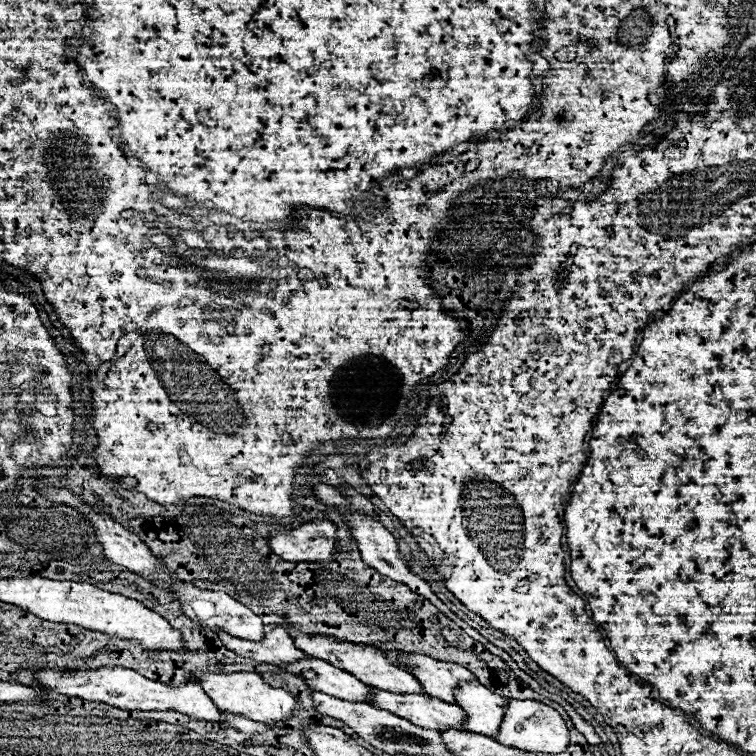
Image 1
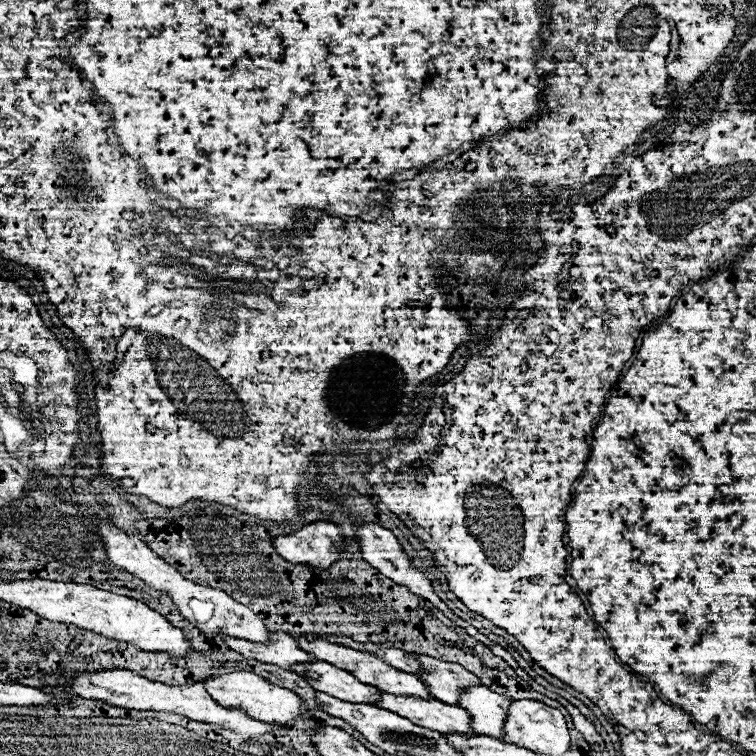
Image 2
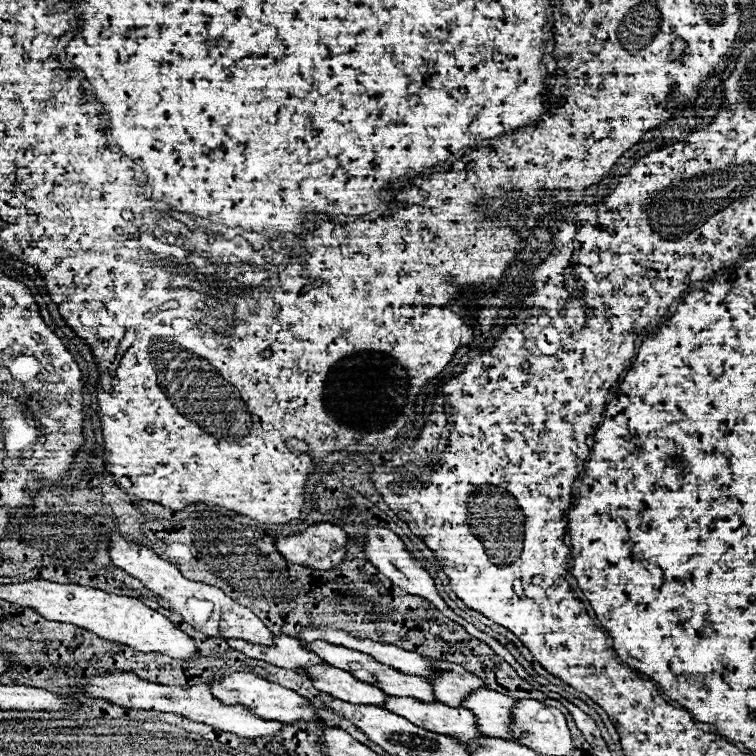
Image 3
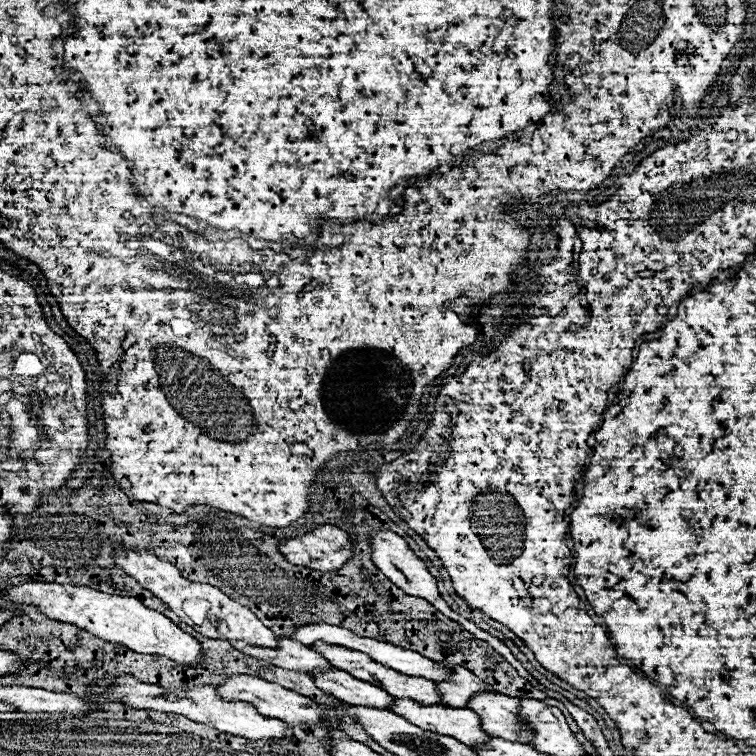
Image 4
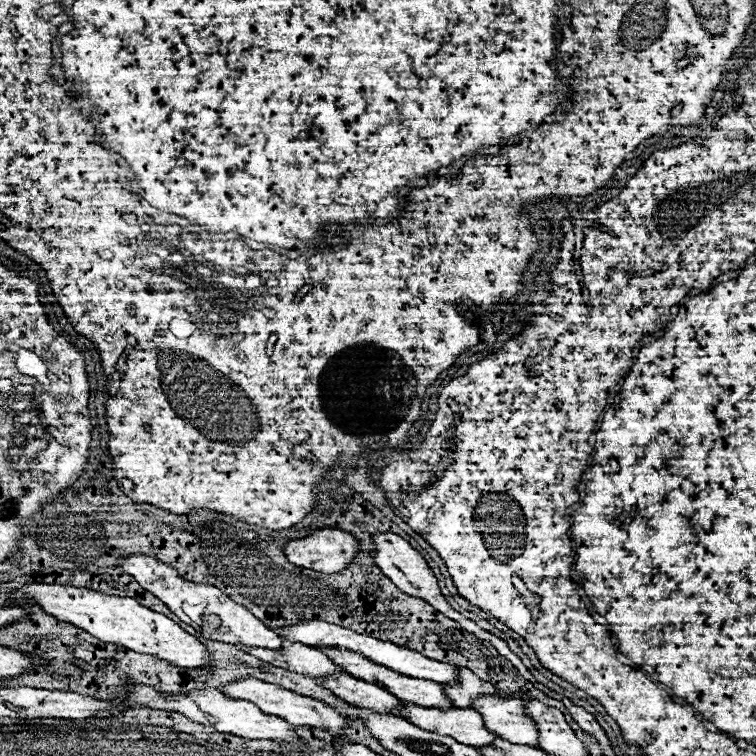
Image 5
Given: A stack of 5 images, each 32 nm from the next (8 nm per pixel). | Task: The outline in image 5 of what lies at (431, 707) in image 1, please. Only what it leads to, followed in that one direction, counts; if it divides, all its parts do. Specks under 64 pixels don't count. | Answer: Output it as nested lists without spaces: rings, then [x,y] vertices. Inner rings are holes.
[[[402,702],[402,706],[404,706],[404,718],[408,718],[412,724],[438,734],[448,734],[458,742],[464,742],[466,746],[484,748],[498,738],[484,726],[482,714],[476,712],[474,708],[468,710],[456,708],[442,712],[436,708],[414,706],[410,702]]]

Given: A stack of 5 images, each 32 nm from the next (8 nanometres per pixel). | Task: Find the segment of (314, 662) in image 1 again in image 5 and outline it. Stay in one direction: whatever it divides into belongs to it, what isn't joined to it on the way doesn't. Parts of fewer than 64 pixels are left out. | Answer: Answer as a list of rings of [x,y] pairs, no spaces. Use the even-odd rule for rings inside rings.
[[[336,674],[332,678],[320,680],[320,684],[328,690],[332,690],[338,698],[358,706],[358,708],[366,708],[366,710],[376,710],[380,714],[396,714],[400,716],[400,700],[390,694],[388,690],[358,680],[350,674]]]

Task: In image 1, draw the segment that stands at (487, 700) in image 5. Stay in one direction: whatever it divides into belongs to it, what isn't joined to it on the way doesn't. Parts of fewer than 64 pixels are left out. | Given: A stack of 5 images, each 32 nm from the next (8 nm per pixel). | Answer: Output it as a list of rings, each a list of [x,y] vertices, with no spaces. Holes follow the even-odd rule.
[[[470,682],[456,690],[456,702],[468,714],[468,732],[498,736],[504,710],[508,706],[504,696],[490,692],[480,682]]]

